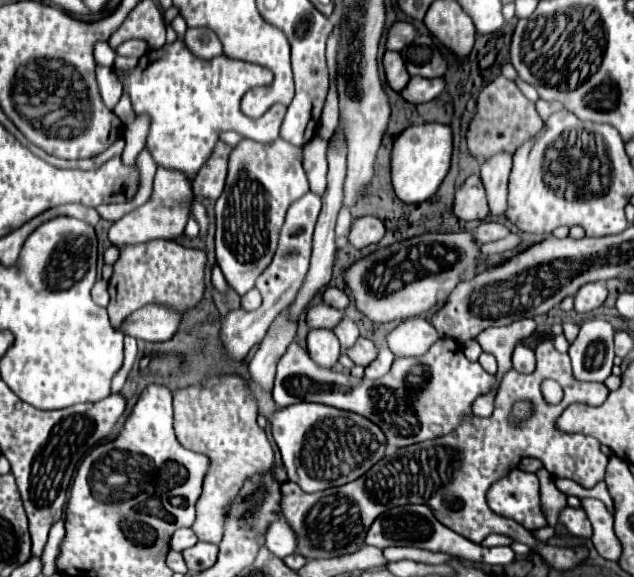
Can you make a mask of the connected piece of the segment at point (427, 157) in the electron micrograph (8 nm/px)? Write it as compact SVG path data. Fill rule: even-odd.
M418 124L402 130L392 144L392 186L406 204L426 202L448 174L452 158L452 132L446 124Z

